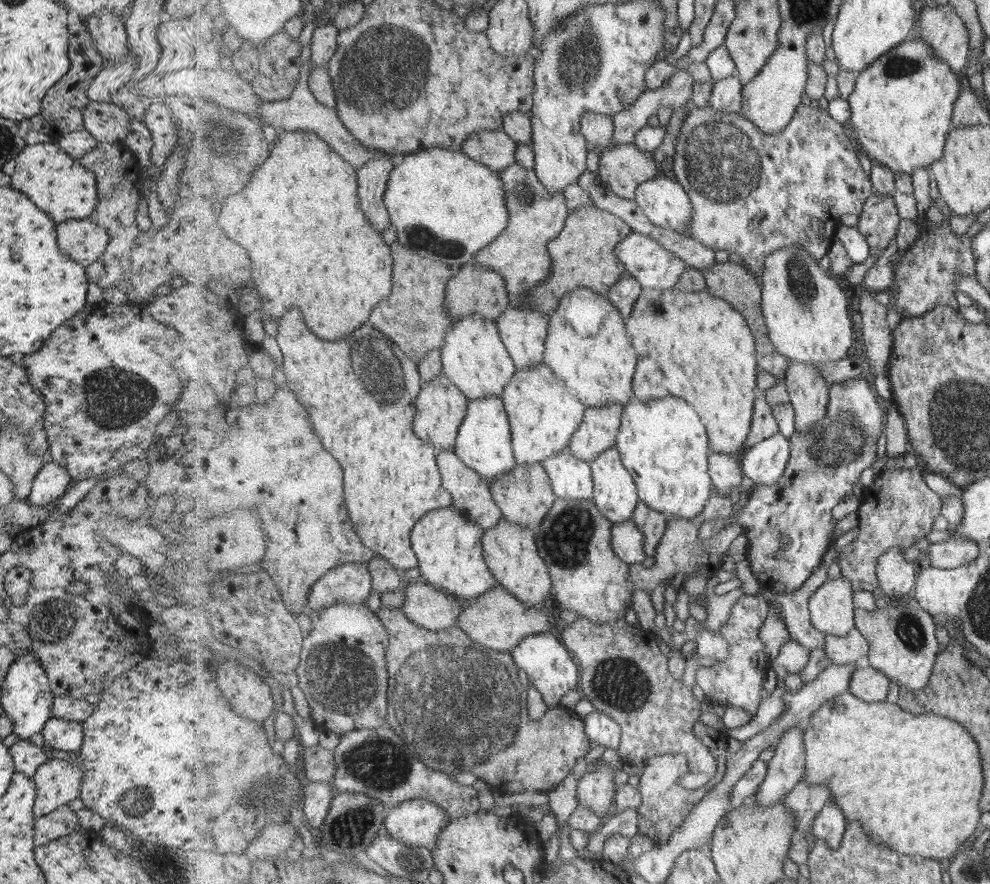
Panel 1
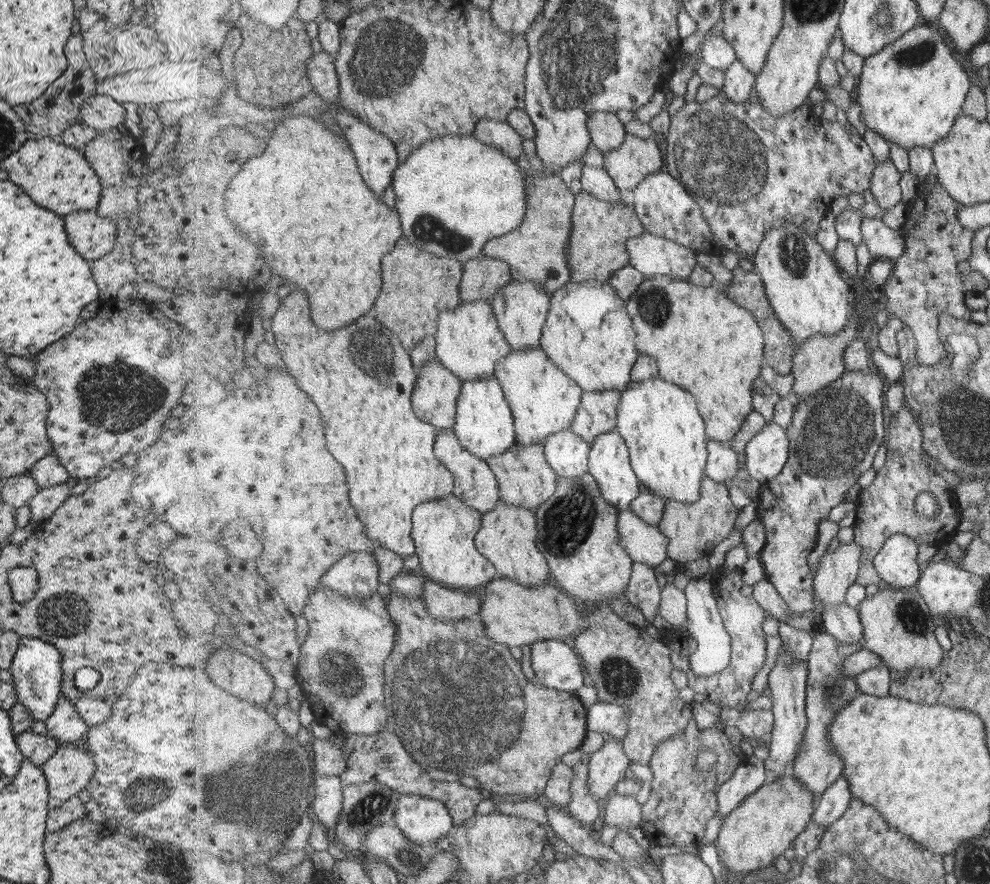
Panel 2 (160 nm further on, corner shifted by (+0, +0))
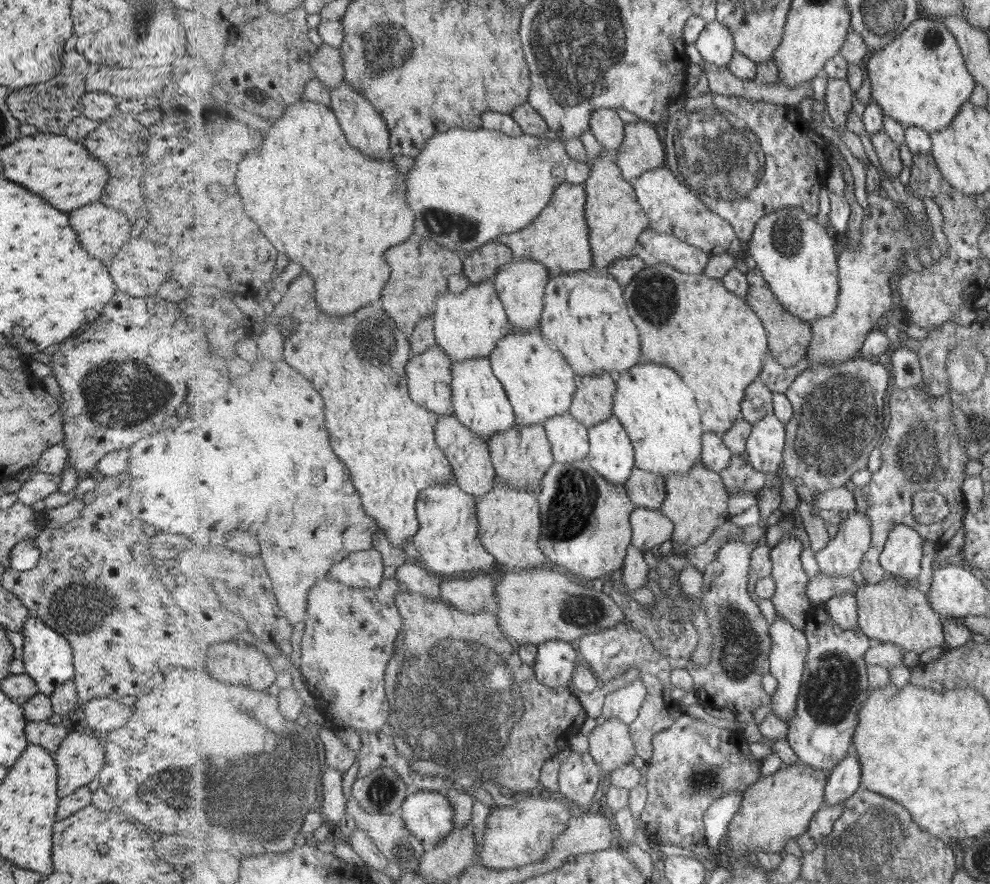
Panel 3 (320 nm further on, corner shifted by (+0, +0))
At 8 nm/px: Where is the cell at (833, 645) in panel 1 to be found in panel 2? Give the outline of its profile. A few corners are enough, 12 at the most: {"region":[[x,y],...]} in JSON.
{"region":[[858,607],[821,613],[824,630],[843,644],[864,642]]}

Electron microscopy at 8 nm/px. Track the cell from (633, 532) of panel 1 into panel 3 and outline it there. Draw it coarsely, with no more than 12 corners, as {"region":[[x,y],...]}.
{"region":[[639,507],[630,517],[632,544],[643,550],[672,540],[674,522]]}

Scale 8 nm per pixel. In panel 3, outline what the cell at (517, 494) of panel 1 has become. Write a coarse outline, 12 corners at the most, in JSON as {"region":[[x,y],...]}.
{"region":[[516,424],[488,443],[497,476],[539,495],[556,462],[546,426]]}

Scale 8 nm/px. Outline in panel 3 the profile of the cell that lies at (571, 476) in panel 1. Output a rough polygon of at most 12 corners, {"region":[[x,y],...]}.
{"region":[[569,412],[546,423],[556,462],[587,458],[588,427]]}

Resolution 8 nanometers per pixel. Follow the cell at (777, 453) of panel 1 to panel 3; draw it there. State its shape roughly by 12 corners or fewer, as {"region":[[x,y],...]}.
{"region":[[773,414],[754,424],[750,463],[769,475],[783,467],[786,424]]}

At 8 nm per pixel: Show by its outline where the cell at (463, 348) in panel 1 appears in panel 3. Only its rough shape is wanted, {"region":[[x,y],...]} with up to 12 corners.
{"region":[[493,278],[439,294],[437,344],[489,357],[511,330]]}

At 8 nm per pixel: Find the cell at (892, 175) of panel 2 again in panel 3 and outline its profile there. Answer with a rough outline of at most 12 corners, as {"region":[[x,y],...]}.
{"region":[[884,128],[869,137],[889,182],[904,164]]}

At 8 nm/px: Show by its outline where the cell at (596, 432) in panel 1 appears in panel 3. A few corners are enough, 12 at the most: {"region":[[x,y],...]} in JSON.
{"region":[[576,375],[571,414],[593,428],[614,414],[616,377]]}

